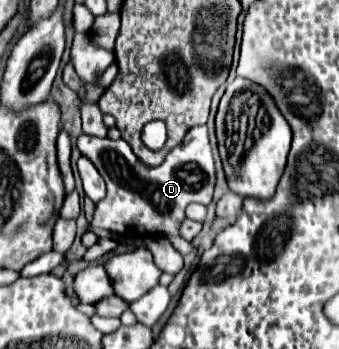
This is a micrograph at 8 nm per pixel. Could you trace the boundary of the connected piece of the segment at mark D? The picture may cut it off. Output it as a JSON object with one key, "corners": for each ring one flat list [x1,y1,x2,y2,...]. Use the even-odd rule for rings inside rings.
{"corners":[[194,126,182,144,176,146,156,168,144,166,132,152,130,144,124,140,94,138,82,134,78,138,78,148,86,158,94,162,108,186,108,196,96,204,94,220,90,222,92,228,104,228,120,236,180,236,180,224,186,218,186,206,190,202,204,206,212,202,216,170,206,126]]}

